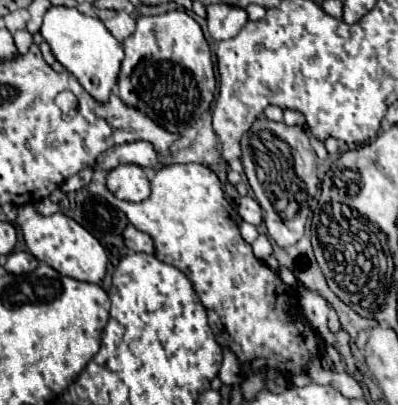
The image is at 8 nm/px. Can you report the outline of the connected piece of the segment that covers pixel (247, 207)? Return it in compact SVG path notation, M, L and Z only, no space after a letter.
M242 197L238 201L238 215L246 221L246 223L252 223L252 225L260 225L262 223L262 207L252 199L252 197Z

